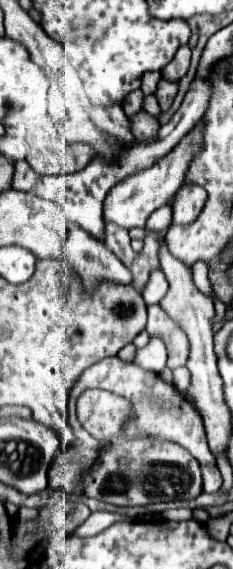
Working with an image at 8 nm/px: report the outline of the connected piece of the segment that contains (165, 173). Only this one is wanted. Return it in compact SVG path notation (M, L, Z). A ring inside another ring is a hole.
M196 125L192 129L192 133L188 133L176 145L176 149L172 149L166 157L156 161L156 165L152 165L150 169L144 169L132 177L128 177L120 185L116 185L104 201L104 221L116 223L124 229L144 227L150 213L156 211L158 207L170 203L174 199L174 195L178 193L178 189L182 187L184 173L188 171L188 161L192 161L192 153L196 153L196 145L200 145L200 125Z

